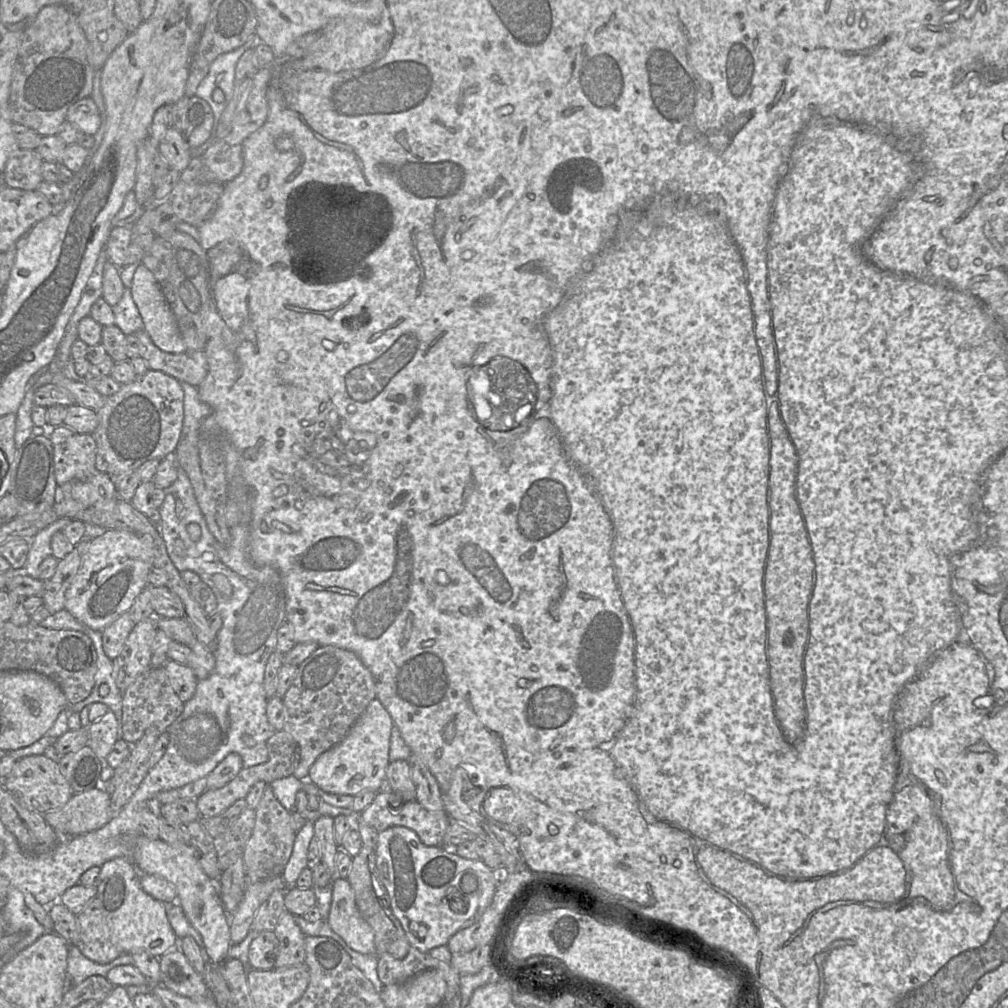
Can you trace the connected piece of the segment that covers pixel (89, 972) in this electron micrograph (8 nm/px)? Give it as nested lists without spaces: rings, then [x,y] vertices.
[[[69,944],[66,969],[67,989],[72,987],[74,983],[79,984],[89,976],[99,975],[106,977],[113,967],[132,965],[132,963],[133,959],[130,954],[121,954],[110,963],[100,964],[83,955],[74,944]]]

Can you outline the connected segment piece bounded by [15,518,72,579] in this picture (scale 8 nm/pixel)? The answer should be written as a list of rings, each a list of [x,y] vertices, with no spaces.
[[[58,518],[47,527],[40,530],[31,540],[29,540],[30,549],[25,565],[21,570],[15,570],[19,574],[39,579],[39,566],[49,556],[51,556],[51,538],[56,532],[62,530],[70,523],[72,519]]]

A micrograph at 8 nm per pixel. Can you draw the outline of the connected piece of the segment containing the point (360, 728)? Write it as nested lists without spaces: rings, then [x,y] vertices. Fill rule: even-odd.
[[[372,700],[346,737],[322,753],[309,769],[308,778],[325,792],[356,795],[362,791],[379,792],[390,763],[390,737],[393,720],[381,702]]]

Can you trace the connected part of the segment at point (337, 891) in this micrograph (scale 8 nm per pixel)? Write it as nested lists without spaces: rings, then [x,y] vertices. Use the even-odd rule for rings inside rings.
[[[337,878],[329,887],[332,899],[325,921],[349,948],[361,954],[375,954],[373,929],[361,916],[348,881]]]

